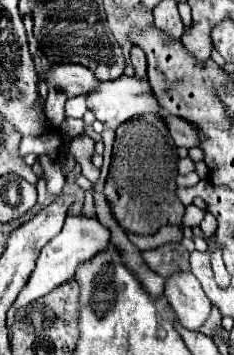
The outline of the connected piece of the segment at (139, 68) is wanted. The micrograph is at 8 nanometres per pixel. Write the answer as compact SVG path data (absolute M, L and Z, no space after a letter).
M132 47L132 51L130 51L130 63L132 63L132 67L134 67L136 77L138 77L138 79L144 79L144 77L146 77L146 55L144 55L142 49Z

